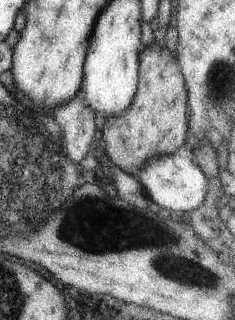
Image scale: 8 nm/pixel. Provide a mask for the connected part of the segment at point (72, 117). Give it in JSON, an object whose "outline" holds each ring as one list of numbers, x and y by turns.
{"outline":[[79,91,71,101,65,105,55,107,52,112,55,121,63,133,65,153,71,161,79,162,89,153,95,131,100,125,95,118,95,111,85,103,83,93]]}

